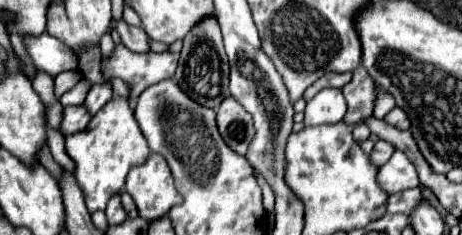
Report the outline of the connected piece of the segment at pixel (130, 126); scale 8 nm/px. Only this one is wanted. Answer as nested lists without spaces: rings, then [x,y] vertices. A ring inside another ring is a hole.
[[[113,97],[111,101],[107,101],[99,115],[95,115],[83,131],[65,137],[65,145],[69,157],[77,165],[75,179],[85,195],[85,203],[91,213],[95,209],[105,209],[111,195],[123,189],[129,169],[135,163],[143,163],[143,159],[147,159],[147,153],[151,153],[147,147],[147,139],[143,137],[133,117],[129,99],[125,97]]]

